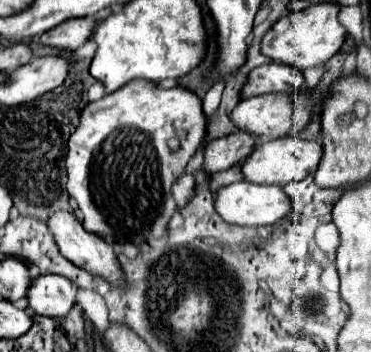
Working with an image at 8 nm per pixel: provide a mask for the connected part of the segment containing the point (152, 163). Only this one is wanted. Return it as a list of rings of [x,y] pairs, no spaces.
[[[133,79],[103,99],[89,103],[81,113],[81,125],[69,137],[69,153],[65,159],[69,175],[67,189],[83,213],[85,229],[101,235],[109,243],[143,243],[149,237],[163,237],[171,215],[177,211],[171,185],[183,173],[205,135],[207,119],[201,99],[185,87],[163,89],[153,81]]]

